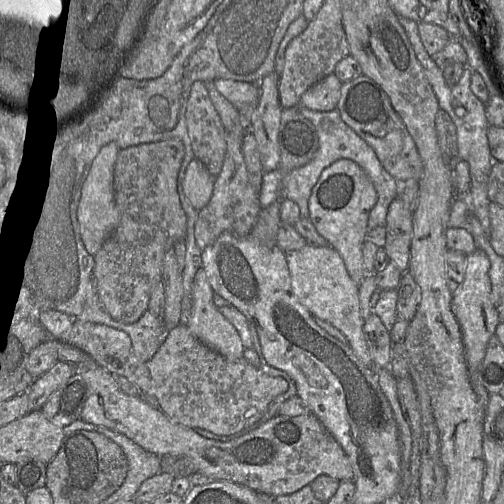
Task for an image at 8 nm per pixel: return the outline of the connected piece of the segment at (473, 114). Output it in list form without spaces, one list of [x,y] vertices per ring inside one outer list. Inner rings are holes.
[[[398,16],[398,21],[404,28],[415,55],[424,69],[425,75],[437,98],[439,108],[444,110],[450,116],[455,125],[457,135],[457,158],[464,160],[469,164],[471,178],[470,189],[465,195],[457,197],[468,199],[470,213],[479,220],[484,233],[489,237],[491,222],[488,210],[490,201],[488,199],[487,189],[488,178],[494,159],[491,156],[491,150],[487,138],[489,124],[485,115],[485,104],[482,103],[470,89],[471,75],[475,71],[467,67],[465,64],[465,69],[463,70],[457,84],[449,86],[444,79],[443,70],[437,66],[421,43],[418,33],[418,23],[403,16]]]

